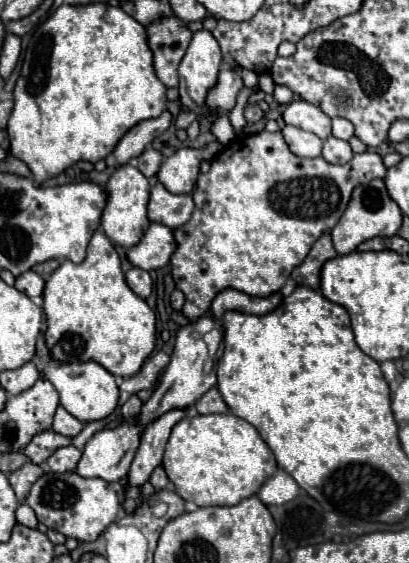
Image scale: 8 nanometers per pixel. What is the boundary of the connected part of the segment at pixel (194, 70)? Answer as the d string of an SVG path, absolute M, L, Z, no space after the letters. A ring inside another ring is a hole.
M199 30L179 64L179 100L185 108L201 108L207 100L207 92L217 84L221 68L221 50L211 32Z

